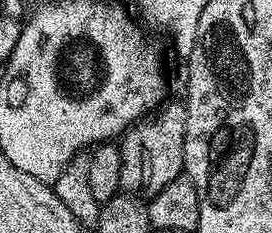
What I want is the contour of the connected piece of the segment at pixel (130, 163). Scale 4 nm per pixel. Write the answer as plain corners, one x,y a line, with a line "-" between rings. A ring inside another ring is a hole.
164,102
162,106
138,123
127,128
118,140
121,153
121,188
124,192
140,197
161,193
169,181
184,174
185,129
187,128
187,105

